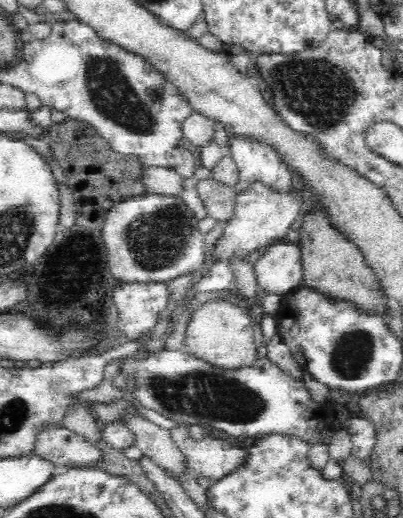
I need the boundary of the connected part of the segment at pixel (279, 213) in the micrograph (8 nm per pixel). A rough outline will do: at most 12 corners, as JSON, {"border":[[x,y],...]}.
{"border":[[262,184],[238,195],[215,246],[247,256],[285,241],[303,196]]}

